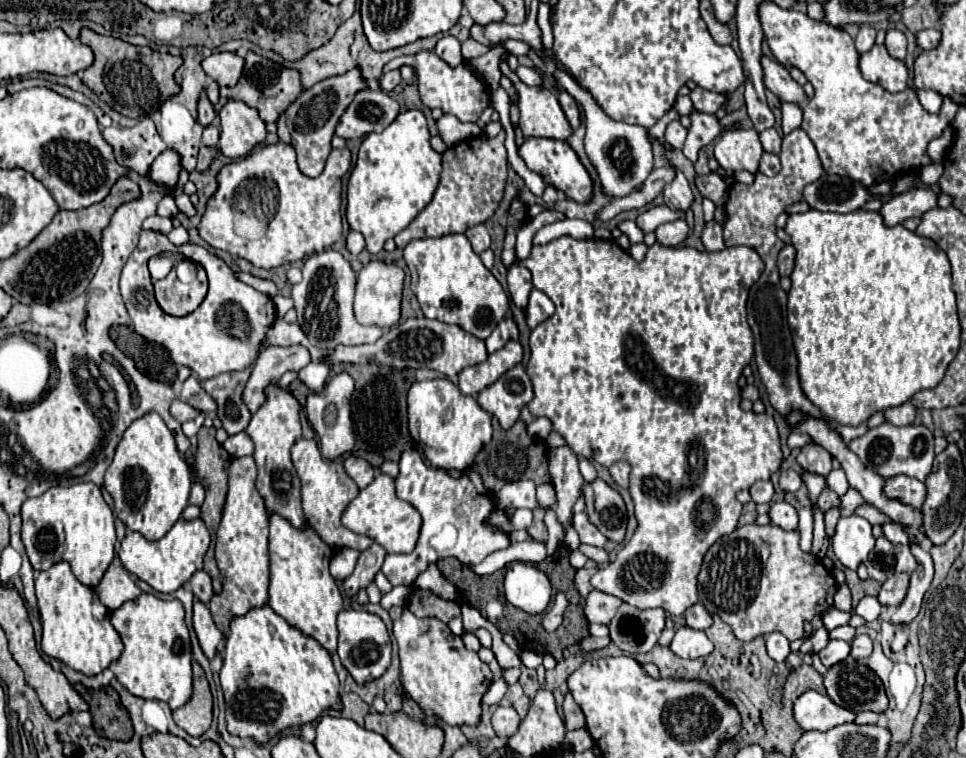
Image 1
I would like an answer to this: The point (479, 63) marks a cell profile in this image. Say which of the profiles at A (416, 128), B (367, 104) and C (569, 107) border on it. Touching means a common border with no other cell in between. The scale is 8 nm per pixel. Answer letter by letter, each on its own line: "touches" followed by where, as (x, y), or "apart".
A: apart
B: apart
C: apart

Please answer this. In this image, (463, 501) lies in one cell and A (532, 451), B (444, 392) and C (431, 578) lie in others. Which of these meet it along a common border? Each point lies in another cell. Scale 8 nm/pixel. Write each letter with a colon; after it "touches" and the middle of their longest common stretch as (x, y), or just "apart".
A: touches (482, 481)
B: touches (428, 461)
C: touches (422, 571)

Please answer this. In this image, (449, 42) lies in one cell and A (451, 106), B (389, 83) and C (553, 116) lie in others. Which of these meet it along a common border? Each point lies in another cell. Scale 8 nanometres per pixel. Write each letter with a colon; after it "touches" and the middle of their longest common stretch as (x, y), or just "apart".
A: touches (446, 62)
B: apart
C: apart

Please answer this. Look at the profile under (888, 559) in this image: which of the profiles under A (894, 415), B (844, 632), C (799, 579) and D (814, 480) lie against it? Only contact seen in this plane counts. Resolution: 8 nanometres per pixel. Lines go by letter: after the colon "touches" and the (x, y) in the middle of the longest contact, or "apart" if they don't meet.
A: apart
B: apart
C: apart
D: apart

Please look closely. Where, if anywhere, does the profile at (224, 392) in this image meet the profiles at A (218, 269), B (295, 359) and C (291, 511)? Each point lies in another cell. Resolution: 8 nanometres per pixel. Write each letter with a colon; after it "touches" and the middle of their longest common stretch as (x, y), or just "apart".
A: touches (226, 373)
B: touches (243, 392)
C: touches (248, 423)

